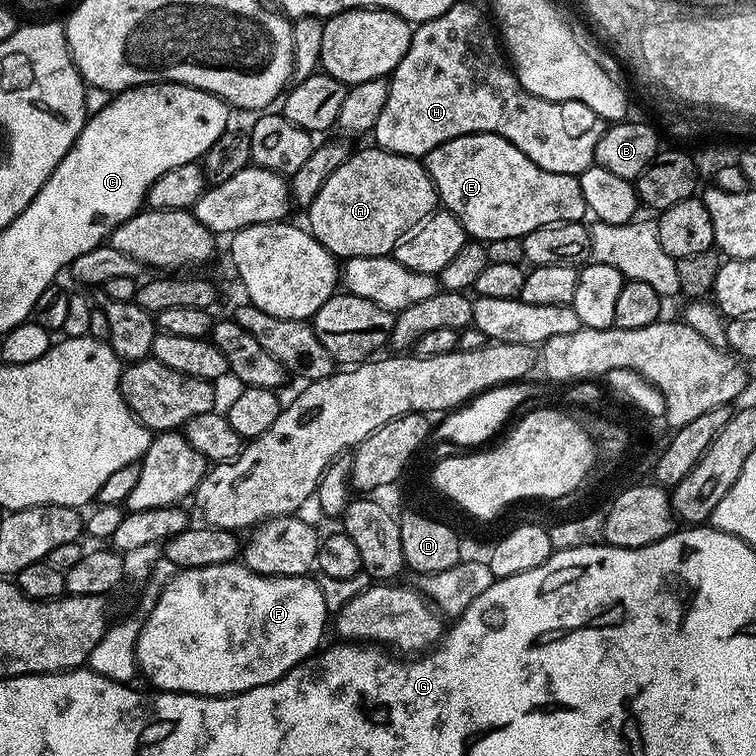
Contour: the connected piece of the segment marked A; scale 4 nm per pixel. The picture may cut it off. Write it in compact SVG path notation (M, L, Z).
M369 146L364 148L361 152L353 151L346 162L342 162L342 166L338 166L338 170L334 170L334 174L330 174L330 178L326 178L326 182L318 190L318 194L314 198L314 202L306 210L308 216L308 223L306 228L311 232L314 239L316 239L322 246L326 246L326 250L330 250L333 256L337 258L347 258L350 256L386 256L395 249L396 245L401 240L405 239L417 226L424 223L433 212L437 211L438 197L436 194L436 187L430 178L428 169L424 167L423 163L417 157L403 156L402 154L394 154L388 152L384 148Z

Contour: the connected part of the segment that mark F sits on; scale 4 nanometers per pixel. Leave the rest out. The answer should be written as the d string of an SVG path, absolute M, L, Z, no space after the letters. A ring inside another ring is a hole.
M243 562L219 564L218 566L198 566L180 570L175 578L165 586L158 598L154 610L150 611L145 625L136 639L136 666L137 669L153 685L153 689L161 692L191 692L197 696L234 696L238 692L254 690L258 686L266 686L278 678L282 678L294 666L298 666L321 647L320 639L324 636L324 627L329 627L330 612L324 601L324 592L307 576L263 576L250 570Z

